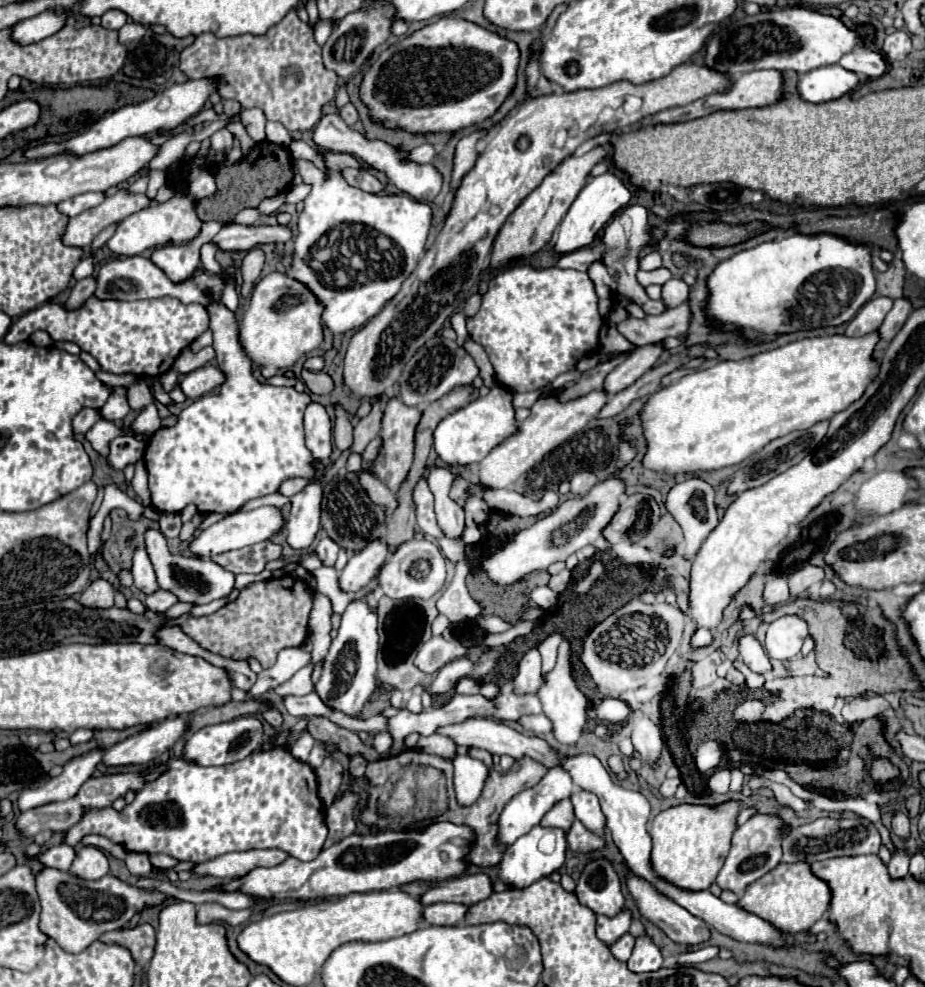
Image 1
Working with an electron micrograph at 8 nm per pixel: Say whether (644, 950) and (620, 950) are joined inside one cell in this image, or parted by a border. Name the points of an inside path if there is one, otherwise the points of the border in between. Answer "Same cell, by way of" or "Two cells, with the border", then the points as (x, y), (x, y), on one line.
Two cells, with the border (626, 963), (630, 959), (630, 956), (632, 955), (635, 946), (635, 939)

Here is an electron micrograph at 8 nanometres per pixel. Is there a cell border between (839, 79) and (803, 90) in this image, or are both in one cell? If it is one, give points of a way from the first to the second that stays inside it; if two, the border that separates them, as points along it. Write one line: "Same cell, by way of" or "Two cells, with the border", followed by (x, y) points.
Same cell, by way of (808, 93)

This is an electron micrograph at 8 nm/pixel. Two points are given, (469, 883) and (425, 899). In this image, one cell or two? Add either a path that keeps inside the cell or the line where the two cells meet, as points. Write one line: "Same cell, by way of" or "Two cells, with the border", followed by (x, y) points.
Same cell, by way of (447, 893)

